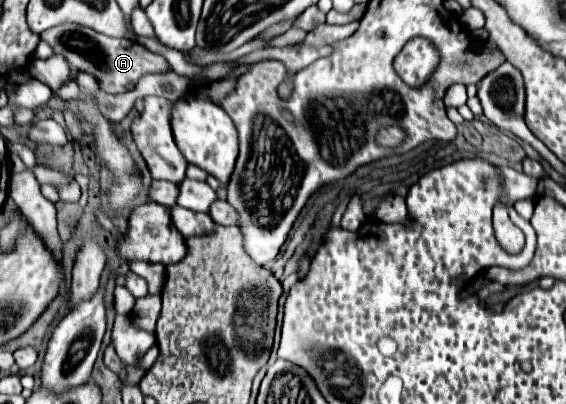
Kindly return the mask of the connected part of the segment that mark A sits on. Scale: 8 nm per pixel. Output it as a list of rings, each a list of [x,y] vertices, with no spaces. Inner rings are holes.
[[[65,22],[65,24],[53,26],[53,28],[45,30],[41,34],[41,38],[45,38],[51,44],[55,54],[63,54],[75,68],[93,72],[101,80],[103,90],[109,94],[121,94],[121,92],[133,90],[135,84],[139,82],[139,78],[145,74],[171,72],[169,62],[163,56],[149,52],[145,46],[131,42],[131,40],[113,40],[113,38],[99,34],[93,28],[87,28],[81,24]],[[97,60],[101,62],[99,68],[97,68]]]

